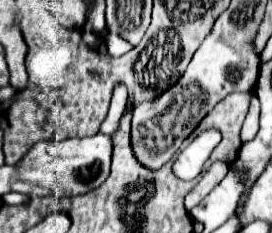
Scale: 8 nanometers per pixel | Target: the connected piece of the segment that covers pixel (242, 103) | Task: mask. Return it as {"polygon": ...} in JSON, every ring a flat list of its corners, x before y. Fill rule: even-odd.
{"polygon":[[234,92,232,96,226,96,200,122,200,128,194,130,192,136,196,136,202,128,218,128,222,132,220,146,214,150,214,154,210,156,204,166,210,166,218,160,226,163,234,160,234,156,236,156,236,152,238,152,238,148,242,144,238,134,240,134,244,118,246,118,246,112,248,112,248,106,250,106,250,98,252,96,248,96,248,92]]}

